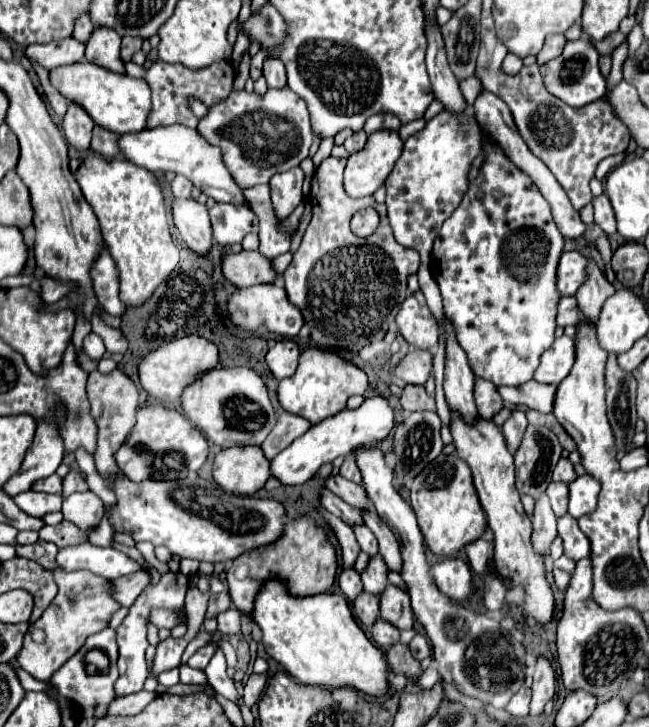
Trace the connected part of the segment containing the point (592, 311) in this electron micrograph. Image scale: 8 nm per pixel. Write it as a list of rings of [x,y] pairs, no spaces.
[[[585,255],[585,259],[589,259],[589,279],[585,279],[585,283],[579,287],[575,297],[577,297],[581,313],[589,321],[591,319],[597,321],[597,315],[599,315],[605,299],[615,293],[615,287],[601,275],[601,271],[591,255]]]

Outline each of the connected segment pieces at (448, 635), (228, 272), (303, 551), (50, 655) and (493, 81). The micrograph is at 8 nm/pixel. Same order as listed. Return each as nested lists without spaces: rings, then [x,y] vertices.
[[[377,447],[357,449],[357,465],[363,475],[367,495],[377,509],[377,515],[389,523],[389,529],[397,535],[403,553],[403,581],[409,587],[411,607],[417,621],[425,627],[427,637],[433,645],[433,659],[439,663],[439,675],[447,683],[455,683],[457,689],[481,703],[493,707],[505,707],[509,699],[519,691],[525,677],[525,647],[505,629],[501,623],[489,619],[487,615],[477,615],[465,607],[453,605],[435,587],[429,565],[425,559],[423,535],[417,527],[415,513],[409,503],[405,503],[399,491],[393,487],[391,471],[385,465],[383,453]]]
[[[243,249],[239,253],[223,253],[221,271],[225,279],[239,289],[259,285],[259,283],[271,283],[275,279],[271,261],[265,259],[259,251]]]
[[[301,515],[289,523],[285,523],[283,535],[269,545],[251,549],[239,555],[231,569],[227,571],[227,585],[229,595],[237,609],[243,613],[253,611],[253,597],[257,595],[261,583],[271,577],[279,577],[287,583],[293,595],[315,595],[329,591],[335,583],[337,575],[337,553],[335,547],[329,543],[327,531],[321,525],[315,525],[309,515]]]
[[[39,539],[33,545],[15,545],[15,547],[17,547],[17,555],[31,559],[35,563],[41,563],[41,567],[45,567],[47,571],[53,571],[53,579],[59,587],[53,603],[43,611],[39,621],[31,625],[23,641],[23,649],[17,655],[17,663],[21,669],[31,673],[39,681],[49,681],[51,675],[79,651],[79,647],[85,643],[89,635],[109,627],[111,615],[119,611],[121,607],[117,607],[117,601],[113,599],[113,595],[109,595],[109,579],[101,579],[99,575],[93,575],[91,571],[65,571],[63,567],[59,567],[57,545]]]
[[[481,45],[475,75],[481,79],[487,91],[495,93],[507,103],[527,147],[549,167],[559,185],[565,189],[571,205],[579,211],[593,199],[589,181],[595,175],[597,163],[609,155],[623,153],[629,145],[629,131],[613,115],[605,99],[593,101],[581,109],[569,107],[545,89],[537,64],[524,66],[515,75],[507,75],[501,71],[503,57],[505,45]]]

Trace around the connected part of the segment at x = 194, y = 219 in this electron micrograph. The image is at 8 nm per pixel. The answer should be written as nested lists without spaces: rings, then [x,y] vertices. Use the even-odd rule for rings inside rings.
[[[175,199],[171,205],[173,223],[187,243],[199,255],[205,255],[211,249],[211,223],[207,207],[195,199]]]

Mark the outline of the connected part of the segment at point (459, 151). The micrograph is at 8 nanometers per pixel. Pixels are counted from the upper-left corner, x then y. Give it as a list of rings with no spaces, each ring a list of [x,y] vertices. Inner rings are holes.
[[[441,111],[435,115],[427,125],[411,135],[403,143],[403,153],[397,159],[391,175],[385,181],[387,189],[387,217],[393,229],[393,235],[397,243],[411,247],[419,251],[421,255],[421,267],[419,267],[419,285],[421,293],[427,299],[427,305],[431,313],[435,315],[439,323],[439,341],[434,350],[433,373],[435,376],[436,390],[435,400],[437,414],[443,426],[450,428],[450,413],[443,390],[444,368],[445,368],[445,313],[441,305],[441,293],[439,287],[429,271],[429,261],[431,261],[431,247],[433,239],[437,237],[443,221],[455,211],[455,207],[461,203],[461,197],[467,191],[467,171],[471,167],[471,161],[481,153],[481,131],[477,123],[469,117],[455,117],[447,111]],[[457,121],[463,121],[463,133],[457,127]]]

